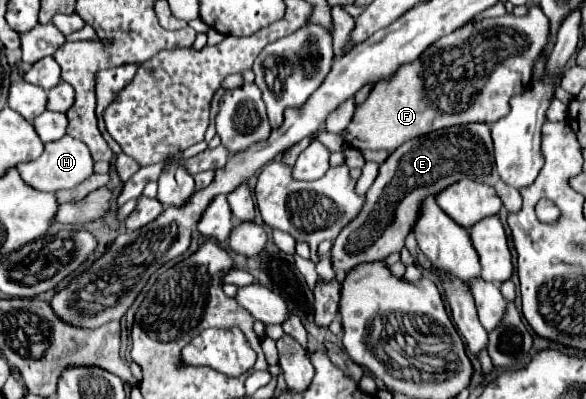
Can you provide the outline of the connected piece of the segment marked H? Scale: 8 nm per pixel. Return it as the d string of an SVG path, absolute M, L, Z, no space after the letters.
M63 137L55 143L45 143L45 151L39 159L35 161L27 161L23 165L17 165L23 181L27 181L27 185L45 185L41 189L45 191L59 191L59 189L73 189L79 183L83 183L87 177L91 177L93 171L93 159L89 153L89 147L85 143L81 143L79 139L73 137Z

